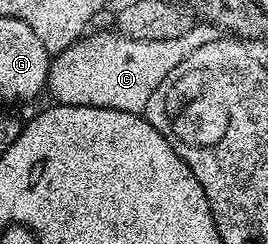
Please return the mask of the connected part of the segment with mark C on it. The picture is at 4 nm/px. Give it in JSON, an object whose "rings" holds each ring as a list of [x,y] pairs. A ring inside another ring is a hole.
{"rings":[[[205,23],[193,24],[186,35],[178,35],[178,39],[130,39],[119,31],[112,33],[96,33],[85,35],[51,58],[48,66],[47,92],[52,92],[52,101],[61,105],[77,105],[78,107],[106,107],[114,111],[143,114],[146,103],[150,103],[150,95],[158,88],[158,83],[182,63],[184,57],[194,55],[198,47],[206,47],[206,43],[221,40],[221,30]]]}

